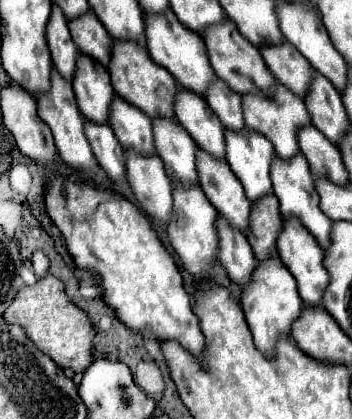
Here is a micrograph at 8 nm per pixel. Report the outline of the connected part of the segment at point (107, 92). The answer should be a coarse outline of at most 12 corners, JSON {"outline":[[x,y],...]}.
{"outline":[[79,54],[73,80],[77,106],[109,124],[115,90],[107,70]]}

